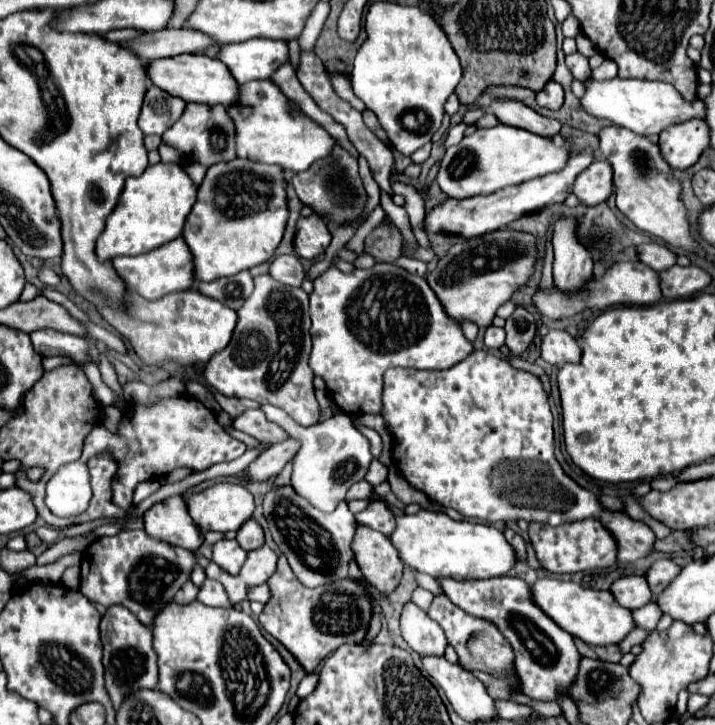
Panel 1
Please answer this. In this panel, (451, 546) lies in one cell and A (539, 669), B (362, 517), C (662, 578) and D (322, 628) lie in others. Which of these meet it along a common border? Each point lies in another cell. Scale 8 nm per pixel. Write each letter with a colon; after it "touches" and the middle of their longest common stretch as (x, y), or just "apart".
A: touches (471, 580)
B: touches (394, 527)
C: apart
D: apart

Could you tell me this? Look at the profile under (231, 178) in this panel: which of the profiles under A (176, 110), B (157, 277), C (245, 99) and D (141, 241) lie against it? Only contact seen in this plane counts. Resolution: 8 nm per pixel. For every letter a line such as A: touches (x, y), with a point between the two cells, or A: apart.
A: apart
B: touches (192, 256)
C: touches (260, 161)
D: touches (190, 211)

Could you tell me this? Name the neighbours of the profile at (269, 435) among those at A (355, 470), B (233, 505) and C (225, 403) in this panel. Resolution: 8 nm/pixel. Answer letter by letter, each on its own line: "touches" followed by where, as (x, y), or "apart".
A: touches (273, 421)
B: apart
C: touches (243, 411)

